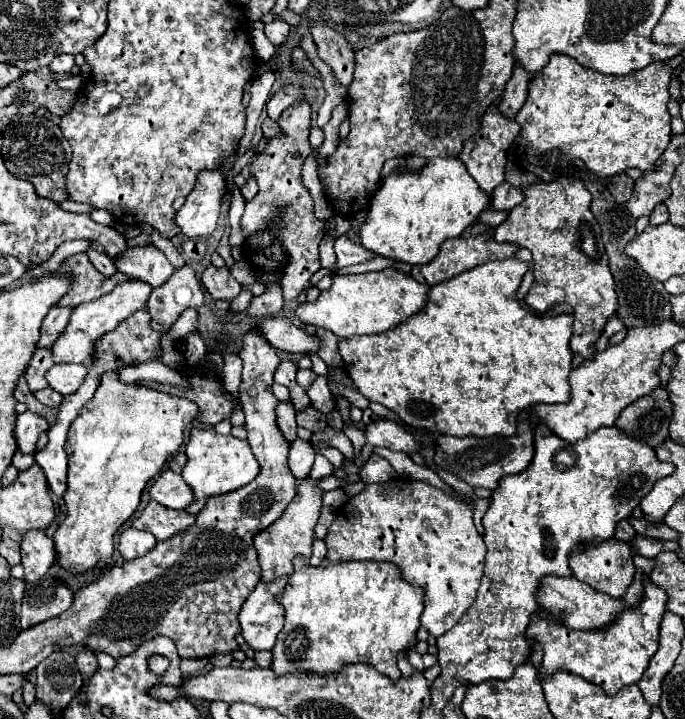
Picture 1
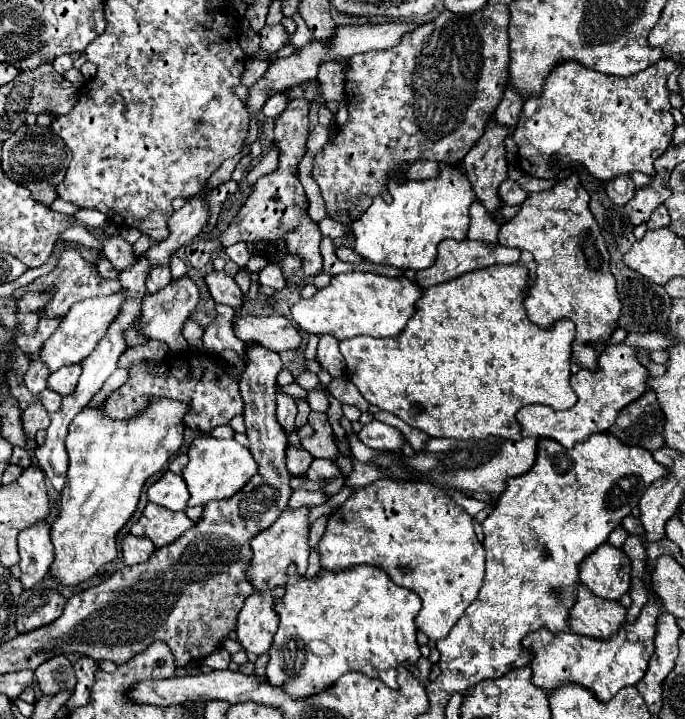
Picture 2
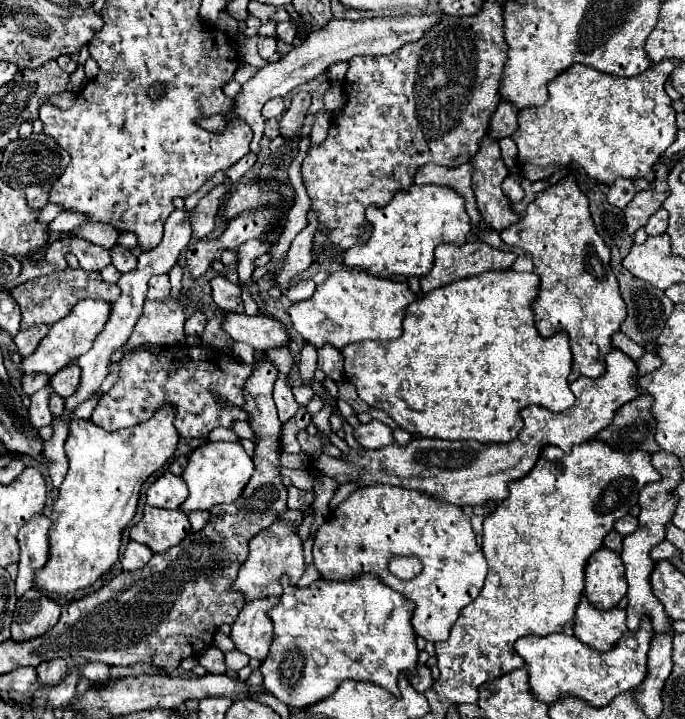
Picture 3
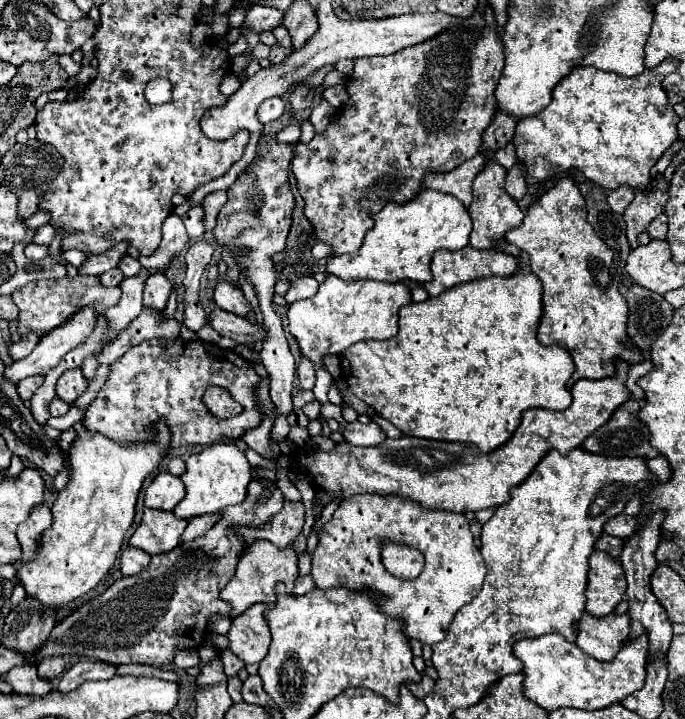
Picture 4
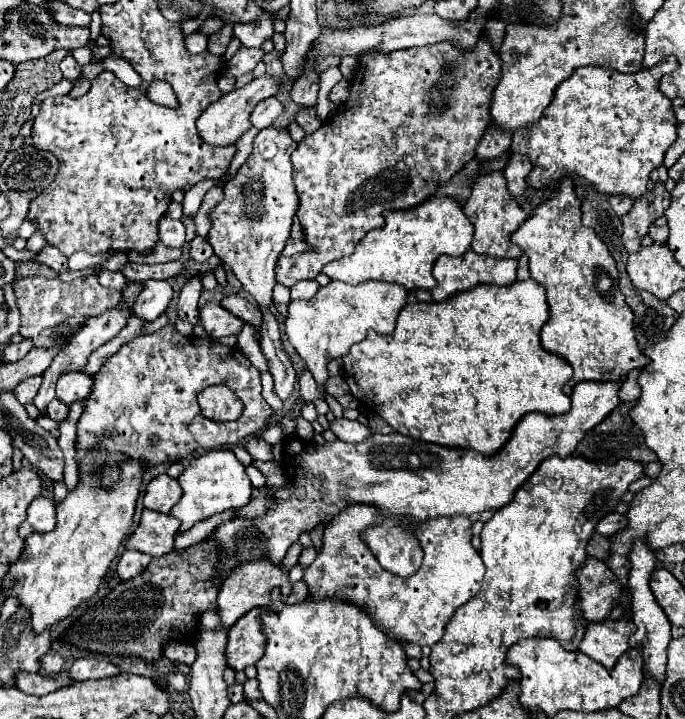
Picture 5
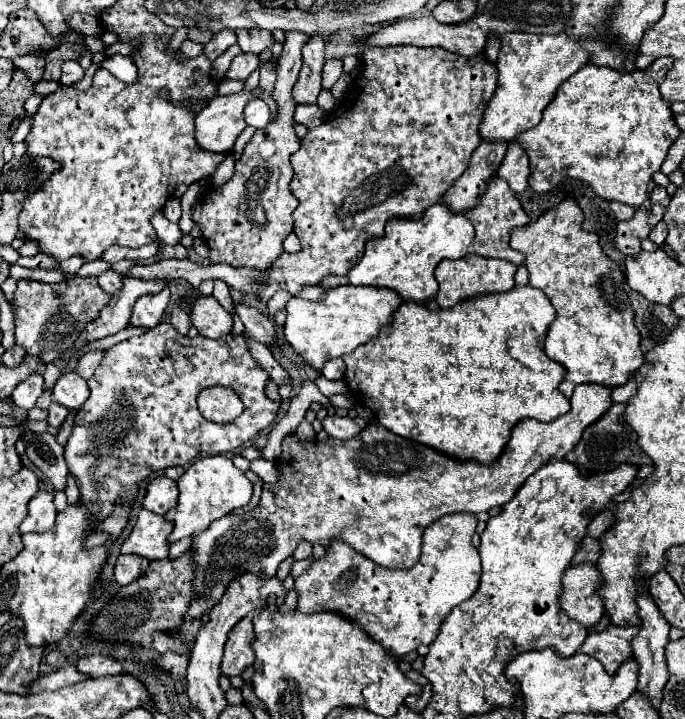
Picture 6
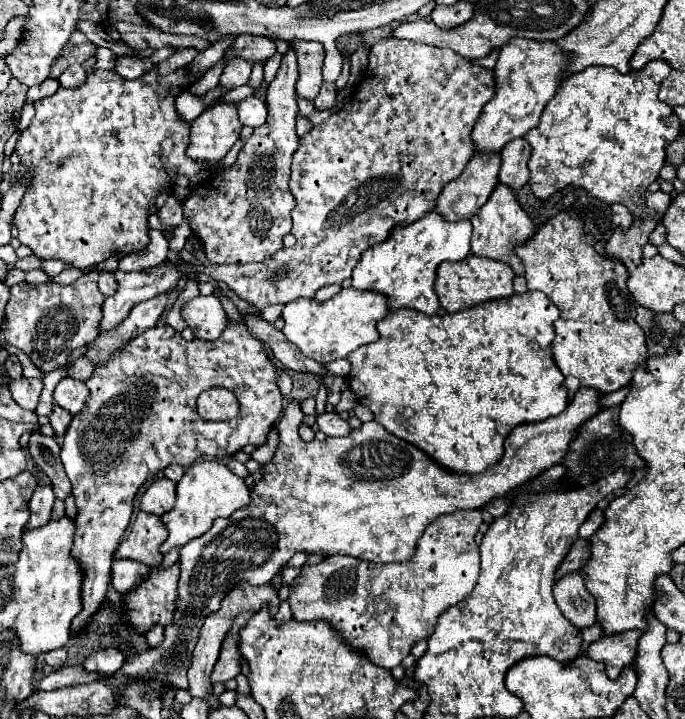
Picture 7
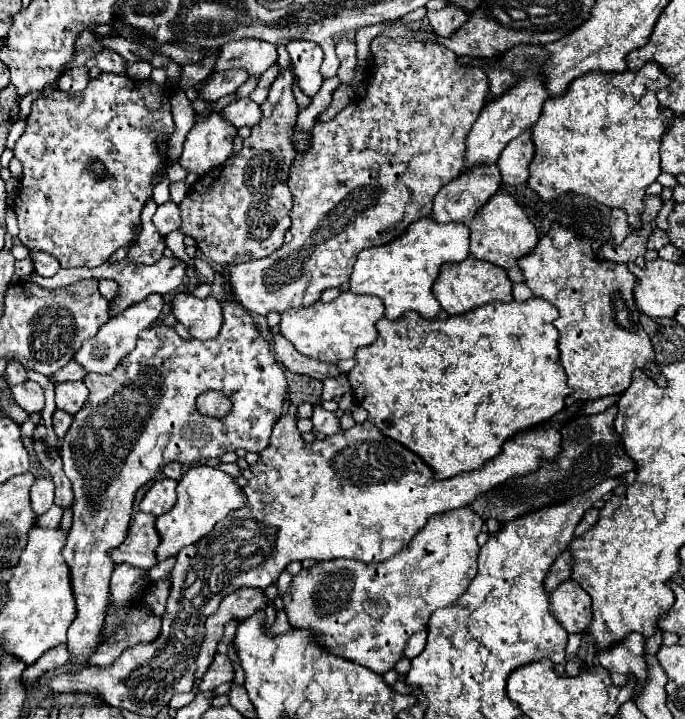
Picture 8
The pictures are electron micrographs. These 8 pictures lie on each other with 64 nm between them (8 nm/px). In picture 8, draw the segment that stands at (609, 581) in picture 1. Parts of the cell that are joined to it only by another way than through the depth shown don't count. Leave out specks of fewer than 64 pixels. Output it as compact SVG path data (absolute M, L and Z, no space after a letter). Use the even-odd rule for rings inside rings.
M566 580L550 594L550 612L568 634L584 632L592 620L590 602L590 596L574 580Z

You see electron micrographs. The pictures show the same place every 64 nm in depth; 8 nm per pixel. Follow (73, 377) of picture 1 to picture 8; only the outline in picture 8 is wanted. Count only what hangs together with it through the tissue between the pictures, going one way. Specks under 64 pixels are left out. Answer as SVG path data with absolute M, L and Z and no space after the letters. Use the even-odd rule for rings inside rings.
M64 382L56 386L56 408L68 412L68 414L76 414L80 412L80 408L84 406L84 402L88 400L88 388L84 386L84 382Z

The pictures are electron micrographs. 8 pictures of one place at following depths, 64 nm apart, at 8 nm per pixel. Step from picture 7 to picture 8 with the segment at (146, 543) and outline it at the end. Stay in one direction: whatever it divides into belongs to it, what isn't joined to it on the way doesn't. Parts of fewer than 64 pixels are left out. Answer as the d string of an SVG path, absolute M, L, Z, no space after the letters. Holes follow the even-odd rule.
M136 512L126 540L110 552L110 558L114 564L130 564L134 568L150 570L156 560L156 548L158 548L158 536L154 530L154 516L146 512Z

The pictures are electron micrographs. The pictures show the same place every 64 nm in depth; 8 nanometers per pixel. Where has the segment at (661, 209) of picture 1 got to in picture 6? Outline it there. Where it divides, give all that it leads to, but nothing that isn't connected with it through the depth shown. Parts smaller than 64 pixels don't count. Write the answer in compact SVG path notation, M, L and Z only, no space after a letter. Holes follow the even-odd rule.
M658 222L658 224L652 228L652 232L650 232L648 238L650 238L656 246L662 246L662 244L666 242L666 234L668 234L666 224L664 224L664 222Z

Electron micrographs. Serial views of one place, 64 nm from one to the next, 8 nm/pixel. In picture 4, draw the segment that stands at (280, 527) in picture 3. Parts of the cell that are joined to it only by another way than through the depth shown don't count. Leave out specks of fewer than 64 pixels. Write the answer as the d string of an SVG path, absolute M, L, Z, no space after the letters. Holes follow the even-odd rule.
M260 540L260 544L256 544L256 548L252 548L252 552L246 552L240 558L240 564L236 566L236 574L224 586L224 590L220 592L220 598L232 606L232 618L236 618L244 610L248 610L252 604L274 602L276 600L274 586L278 582L284 582L286 592L290 594L292 588L294 588L296 578L298 578L298 558L296 558L292 546L288 546L284 552L280 552L278 548L274 548L274 544L268 544L266 540Z

